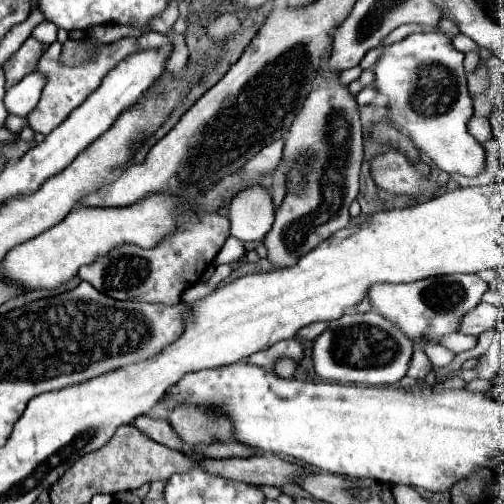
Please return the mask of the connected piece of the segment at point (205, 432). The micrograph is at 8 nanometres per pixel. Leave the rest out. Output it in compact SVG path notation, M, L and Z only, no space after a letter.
M175 405L169 409L167 417L179 437L189 445L209 443L209 441L231 441L233 429L227 419L217 417L211 411L195 409L191 405Z

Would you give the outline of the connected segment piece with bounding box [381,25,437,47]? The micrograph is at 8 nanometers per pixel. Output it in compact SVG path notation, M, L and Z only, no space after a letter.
M403 25L403 27L397 27L393 33L389 33L387 39L383 39L381 47L393 45L395 41L401 41L401 39L405 39L409 33L417 33L417 31L437 31L437 29L435 29L435 27L421 27L421 25Z

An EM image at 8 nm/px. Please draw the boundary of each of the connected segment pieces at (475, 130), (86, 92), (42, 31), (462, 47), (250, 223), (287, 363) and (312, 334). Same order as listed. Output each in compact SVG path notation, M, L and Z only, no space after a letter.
M471 117L471 121L469 121L469 133L477 139L477 141L481 141L481 145L485 143L485 141L489 141L491 137L493 137L493 133L491 133L491 123L489 123L489 119L479 119L479 117Z
M147 31L141 37L123 37L115 43L101 43L99 45L99 53L95 53L95 61L83 61L83 65L63 65L59 61L61 57L61 43L53 43L47 53L43 53L43 57L37 63L37 71L41 71L45 75L45 87L41 93L41 101L37 103L37 107L29 113L27 121L29 127L33 131L39 131L43 135L49 135L61 121L65 121L69 117L69 113L79 107L99 85L101 79L107 75L107 71L111 71L119 61L123 61L127 55L143 51L143 49L151 49L151 47L163 47L171 43L171 39L167 35L161 35L157 31Z
M43 21L41 25L37 25L37 27L33 29L33 37L35 37L37 41L41 41L41 43L51 45L51 43L57 39L57 29L51 27L51 21Z
M461 33L453 37L453 45L455 45L455 49L459 49L459 51L463 51L463 53L469 53L469 51L477 51L477 49L479 49L473 39L469 39L469 37L461 35Z
M253 185L237 193L229 203L227 217L231 235L241 241L261 241L275 219L275 205L265 185Z
M282 358L278 360L274 367L274 372L283 378L294 377L296 371L296 363L289 358Z
M311 323L311 325L307 325L307 327L303 327L303 329L299 329L299 333L295 335L297 339L309 339L309 341L313 341L319 333L323 333L327 329L327 323Z

